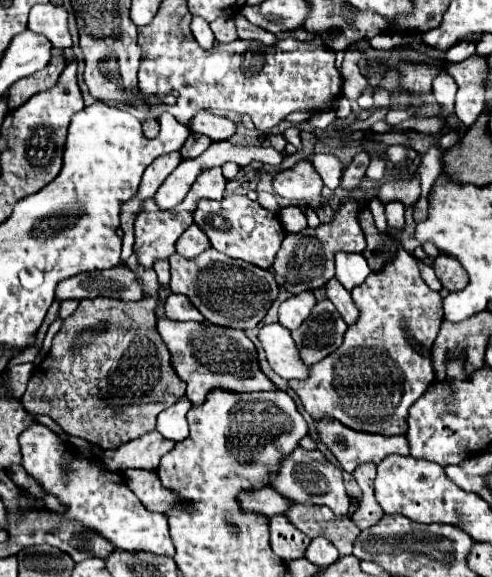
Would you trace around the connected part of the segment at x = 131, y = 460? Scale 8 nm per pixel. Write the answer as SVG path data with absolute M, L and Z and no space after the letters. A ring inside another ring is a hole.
M151 431L113 451L105 451L101 461L105 463L107 469L113 469L113 471L125 471L129 467L157 469L161 457L173 449L175 449L175 441L165 439L157 431Z

